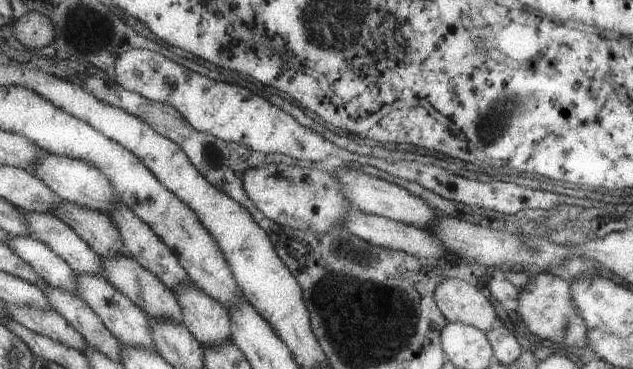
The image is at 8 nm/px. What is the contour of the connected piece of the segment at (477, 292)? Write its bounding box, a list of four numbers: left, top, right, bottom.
[435,278,497,332]

